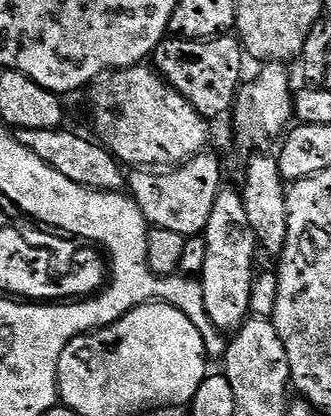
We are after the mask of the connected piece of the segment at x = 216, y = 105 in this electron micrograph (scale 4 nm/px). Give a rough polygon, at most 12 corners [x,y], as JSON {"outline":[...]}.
{"outline":[[167,36],[152,66],[215,120],[244,82],[242,43]]}

